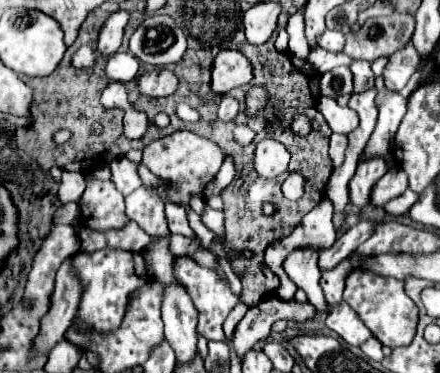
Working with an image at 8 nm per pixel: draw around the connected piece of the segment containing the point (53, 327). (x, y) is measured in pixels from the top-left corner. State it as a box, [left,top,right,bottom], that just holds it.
[31,258,81,356]

